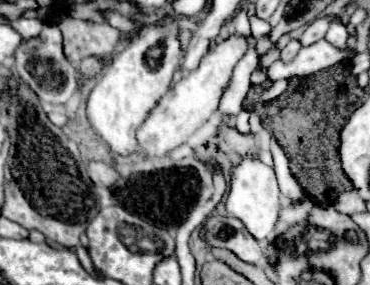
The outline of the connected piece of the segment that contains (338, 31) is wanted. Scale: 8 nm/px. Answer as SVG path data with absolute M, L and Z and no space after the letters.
M339 21L331 23L331 27L329 27L329 31L327 31L325 39L327 39L331 45L335 45L335 47L341 47L341 49L343 49L343 47L347 45L347 39L349 39L347 27L345 27L343 23L339 23Z

